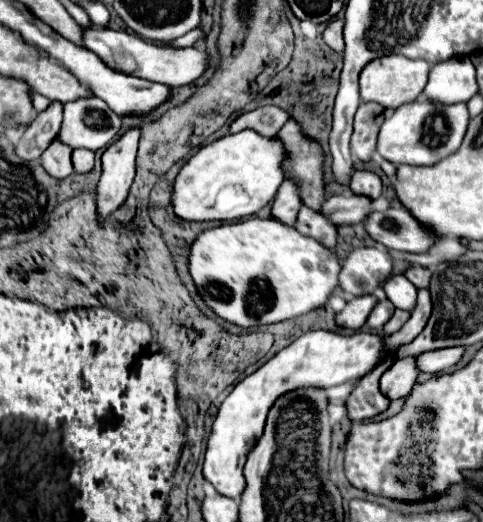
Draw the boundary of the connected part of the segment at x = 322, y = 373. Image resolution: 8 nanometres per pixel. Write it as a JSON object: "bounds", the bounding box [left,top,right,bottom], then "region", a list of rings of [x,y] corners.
{"bounds":[202,330,384,500],"region":[[[314,330],[296,338],[288,348],[280,350],[254,374],[238,382],[220,404],[206,442],[202,466],[204,478],[220,494],[238,500],[240,492],[244,490],[244,462],[256,440],[262,436],[266,414],[272,408],[272,404],[280,396],[300,388],[330,388],[336,384],[358,380],[360,376],[364,376],[364,372],[370,372],[376,362],[380,362],[380,352],[384,352],[382,338],[368,332],[340,336],[328,330]]]}

